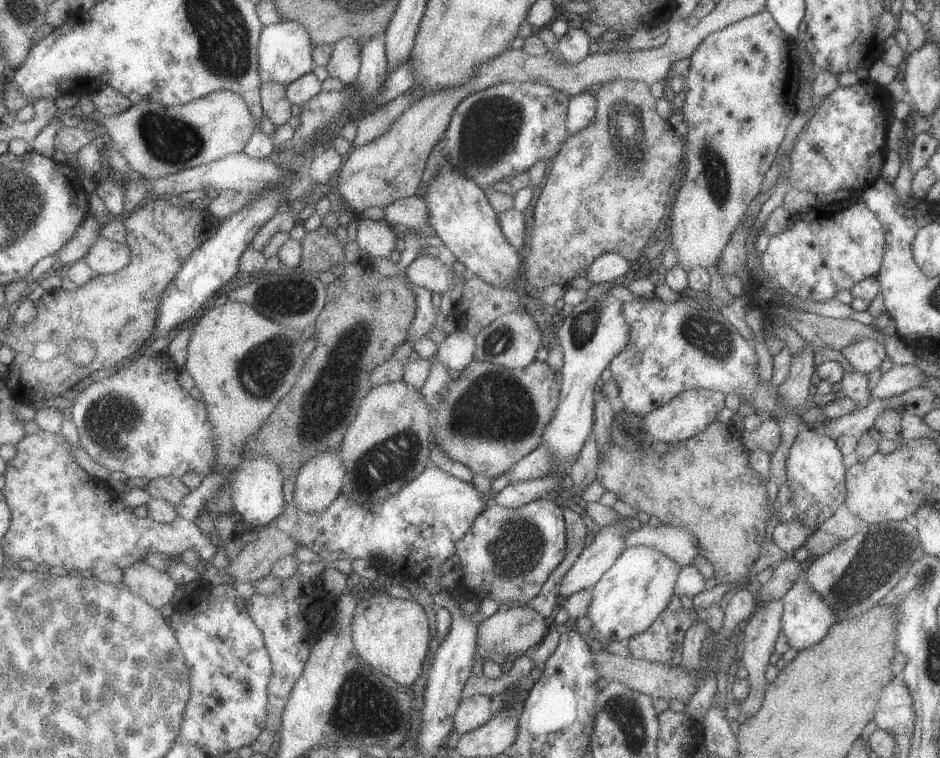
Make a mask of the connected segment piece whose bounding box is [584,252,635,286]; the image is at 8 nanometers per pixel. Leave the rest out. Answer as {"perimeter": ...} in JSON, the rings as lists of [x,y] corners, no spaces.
{"perimeter":[[[606,252],[587,270],[588,272],[585,273],[584,277],[593,282],[594,286],[603,280],[616,281],[619,278],[631,277],[635,274],[632,271],[632,264],[622,254],[616,252]]]}

